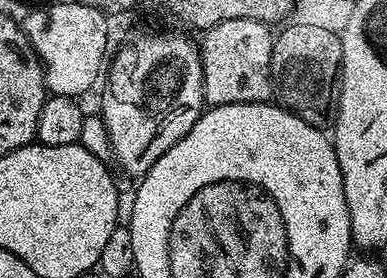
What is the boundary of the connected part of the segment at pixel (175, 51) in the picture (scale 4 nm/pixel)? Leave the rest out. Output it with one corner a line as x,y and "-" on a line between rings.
175,30
168,31
165,35
140,35
137,39
130,40
125,47
117,49
116,56
114,51
106,67
104,96
100,99
98,115
108,134
111,158
116,158
117,165
128,175
143,177
154,165
154,161
158,161
158,157
166,153
166,149
182,141
182,137
186,137
186,133
194,129
206,110
202,89
202,61
197,40
187,39
183,30

